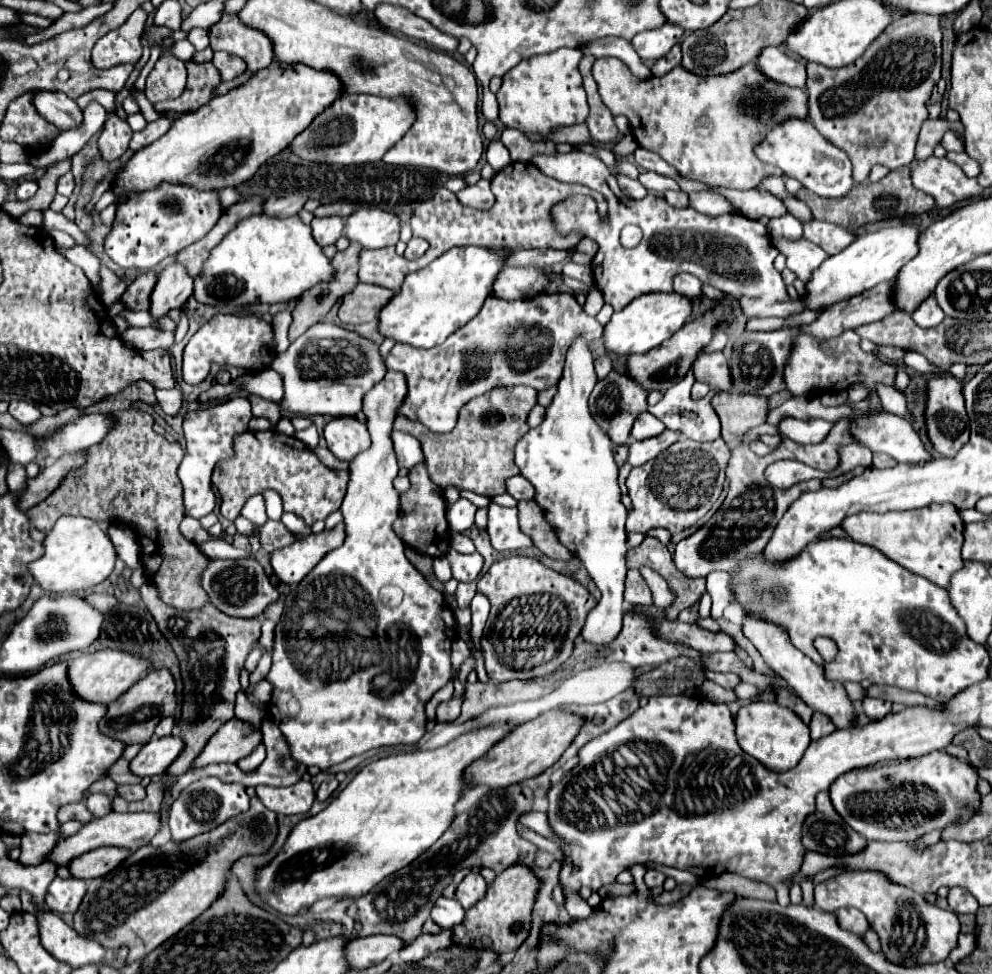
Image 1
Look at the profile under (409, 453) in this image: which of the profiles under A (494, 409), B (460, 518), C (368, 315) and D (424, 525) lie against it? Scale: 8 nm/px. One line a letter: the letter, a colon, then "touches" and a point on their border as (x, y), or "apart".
A: touches (421, 448)
B: apart
C: apart
D: touches (417, 465)

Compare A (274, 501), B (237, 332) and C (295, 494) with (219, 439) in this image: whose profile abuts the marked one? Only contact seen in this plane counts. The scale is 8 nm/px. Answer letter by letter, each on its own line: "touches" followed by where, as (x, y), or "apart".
A: apart
B: apart
C: touches (226, 460)

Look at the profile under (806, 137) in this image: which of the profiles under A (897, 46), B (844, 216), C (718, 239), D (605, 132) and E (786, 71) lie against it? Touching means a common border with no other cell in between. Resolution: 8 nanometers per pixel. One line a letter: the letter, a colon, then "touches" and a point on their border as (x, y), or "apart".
A: touches (836, 147)
B: touches (826, 196)
C: apart
D: apart
E: apart

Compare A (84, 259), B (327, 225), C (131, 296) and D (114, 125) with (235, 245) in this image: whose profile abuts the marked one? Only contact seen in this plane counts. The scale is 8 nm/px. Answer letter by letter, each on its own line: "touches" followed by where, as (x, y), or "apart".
A: apart
B: touches (314, 237)
C: apart
D: apart

